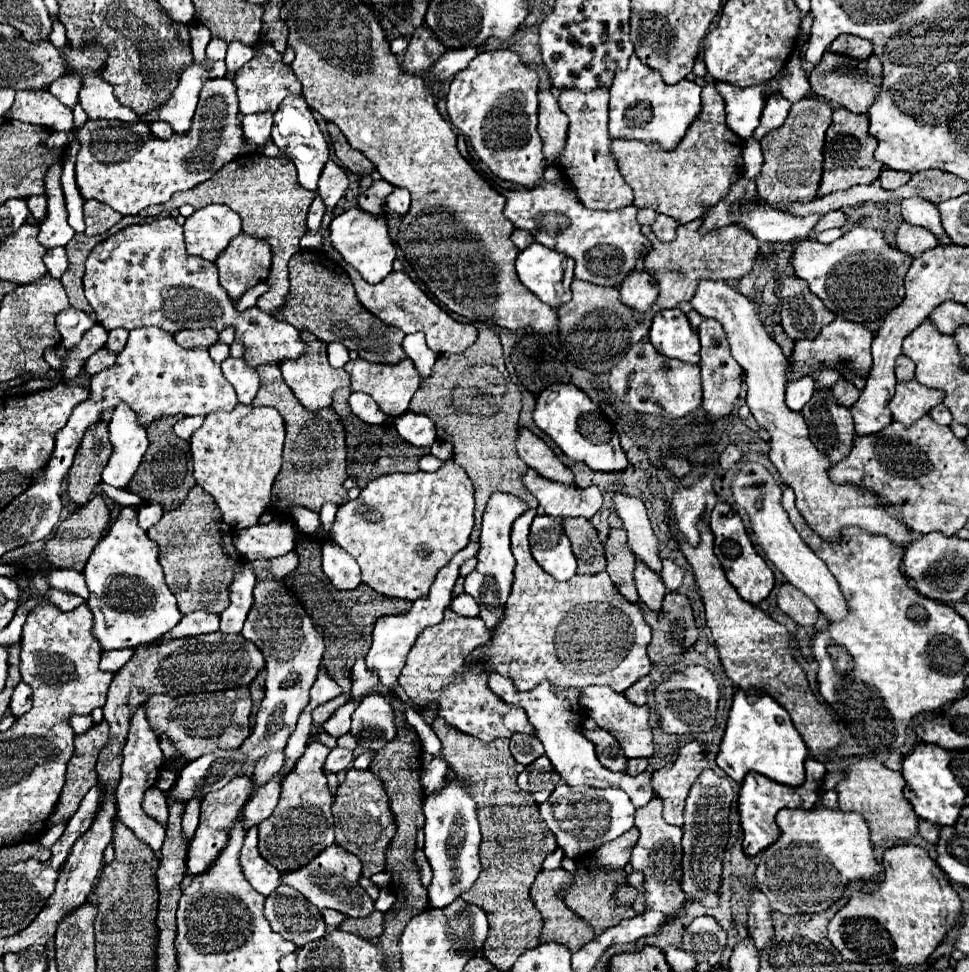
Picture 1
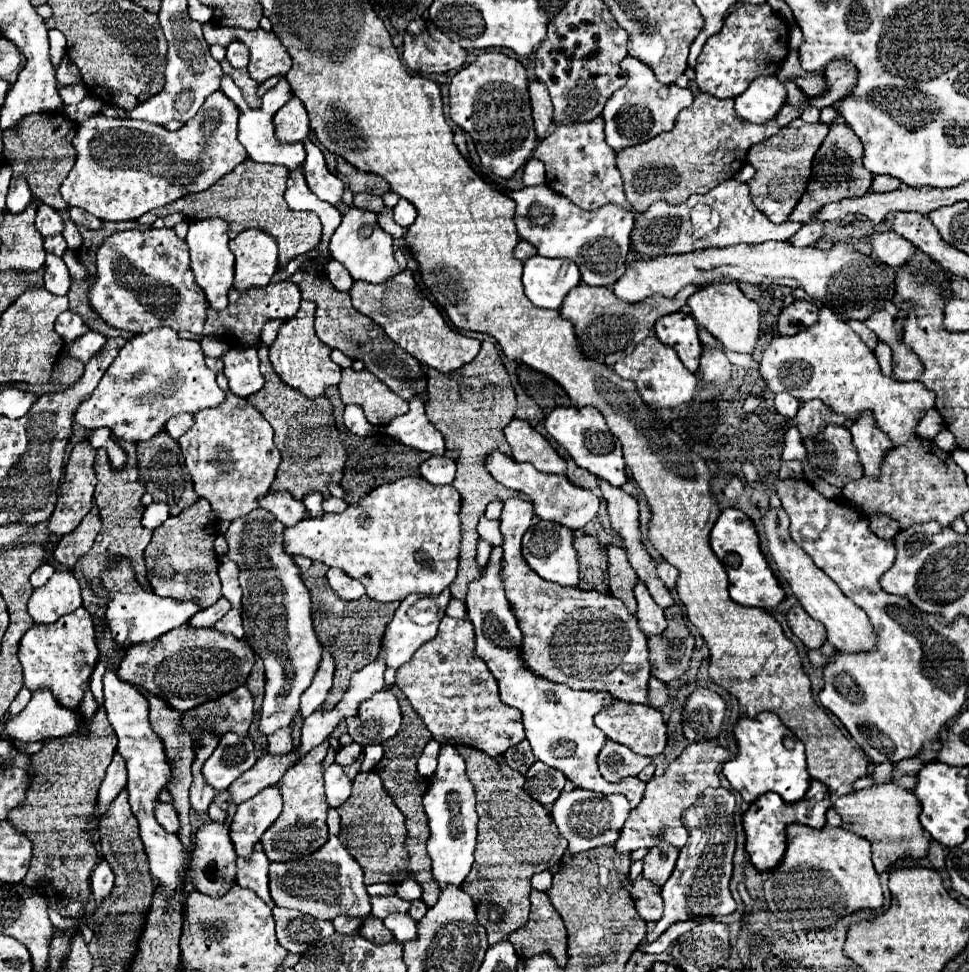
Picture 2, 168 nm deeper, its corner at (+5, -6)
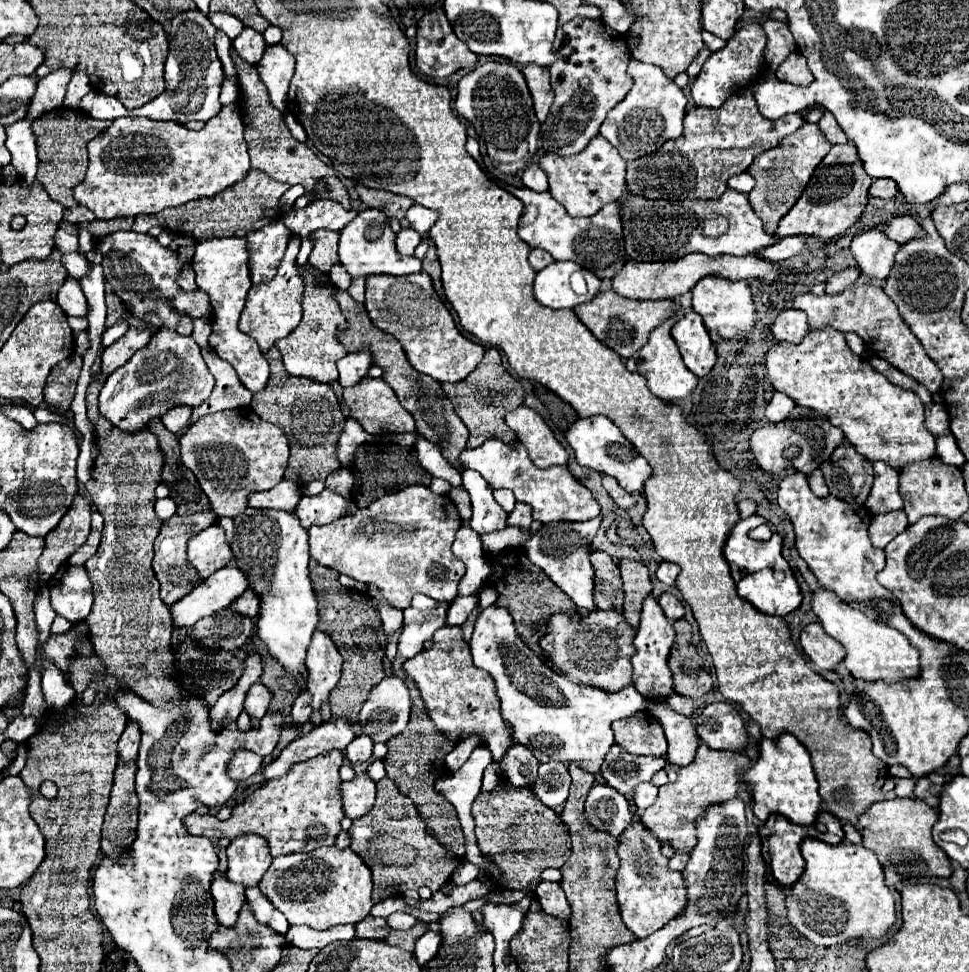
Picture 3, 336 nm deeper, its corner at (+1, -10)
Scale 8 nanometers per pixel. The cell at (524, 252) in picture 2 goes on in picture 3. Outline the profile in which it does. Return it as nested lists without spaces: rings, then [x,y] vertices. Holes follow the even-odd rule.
[[[532,248],[530,250],[530,266],[538,272],[542,268],[546,268],[548,264],[552,264],[554,258],[546,252],[546,250],[540,250],[540,248]]]

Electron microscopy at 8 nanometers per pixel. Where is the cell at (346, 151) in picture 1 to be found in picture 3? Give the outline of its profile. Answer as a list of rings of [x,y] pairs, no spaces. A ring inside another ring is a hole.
[[[362,184],[356,186],[356,192],[360,194],[360,200],[364,206],[384,210],[390,218],[396,218],[396,220],[402,220],[406,216],[406,210],[414,204],[412,198],[398,196],[398,194],[384,192],[384,190],[372,190],[372,188],[366,188]]]

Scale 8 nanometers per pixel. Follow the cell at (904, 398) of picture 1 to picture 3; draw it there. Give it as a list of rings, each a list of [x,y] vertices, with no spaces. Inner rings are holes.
[[[832,328],[810,330],[800,344],[776,342],[766,354],[766,370],[778,392],[788,394],[798,406],[826,414],[844,432],[848,444],[870,462],[882,460],[894,470],[902,470],[910,462],[934,456],[936,438],[924,426],[924,404],[920,398],[912,390],[892,384],[856,356],[842,332]]]

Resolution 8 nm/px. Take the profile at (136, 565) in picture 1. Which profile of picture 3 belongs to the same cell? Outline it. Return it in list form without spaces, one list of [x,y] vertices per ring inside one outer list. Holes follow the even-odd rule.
[[[234,564],[224,566],[172,606],[172,626],[194,626],[194,622],[200,618],[228,608],[246,588],[246,574],[242,574],[242,570],[238,570]]]

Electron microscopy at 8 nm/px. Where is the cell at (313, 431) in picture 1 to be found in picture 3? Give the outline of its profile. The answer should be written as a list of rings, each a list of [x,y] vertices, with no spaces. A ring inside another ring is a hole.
[[[276,346],[264,352],[270,362],[270,378],[262,392],[252,396],[250,408],[266,422],[280,426],[290,442],[290,462],[286,468],[286,478],[304,486],[310,480],[326,480],[326,476],[340,468],[336,458],[336,444],[344,430],[346,416],[338,404],[338,398],[330,384],[310,382],[308,378],[294,378],[286,374],[282,366],[282,356]]]

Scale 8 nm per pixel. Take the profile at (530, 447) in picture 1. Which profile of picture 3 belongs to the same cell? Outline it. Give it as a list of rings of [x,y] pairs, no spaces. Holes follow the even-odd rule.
[[[520,406],[518,410],[512,410],[512,414],[506,414],[506,424],[528,448],[528,454],[538,468],[564,466],[568,462],[568,452],[554,438],[552,430],[536,410]]]

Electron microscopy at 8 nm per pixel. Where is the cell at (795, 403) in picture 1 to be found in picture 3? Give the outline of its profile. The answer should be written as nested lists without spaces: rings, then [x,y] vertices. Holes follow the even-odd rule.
[[[774,392],[774,396],[772,396],[772,400],[768,402],[768,406],[766,406],[766,418],[768,418],[768,422],[782,422],[788,414],[790,414],[790,410],[794,408],[796,404],[786,396],[786,394],[782,394],[782,392]]]

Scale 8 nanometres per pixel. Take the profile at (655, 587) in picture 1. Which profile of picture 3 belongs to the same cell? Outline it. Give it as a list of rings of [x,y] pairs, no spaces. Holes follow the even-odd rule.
[[[648,596],[646,602],[644,602],[644,608],[642,608],[642,620],[640,620],[640,626],[636,630],[636,638],[632,640],[636,652],[634,656],[630,658],[632,662],[632,682],[634,682],[634,688],[644,696],[644,698],[668,698],[670,694],[674,694],[674,684],[672,684],[672,672],[668,668],[668,656],[670,656],[670,650],[672,650],[672,644],[674,644],[674,628],[672,624],[666,620],[660,604]]]

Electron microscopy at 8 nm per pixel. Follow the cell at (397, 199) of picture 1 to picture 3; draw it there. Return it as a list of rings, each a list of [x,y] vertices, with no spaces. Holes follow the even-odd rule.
[[[414,204],[414,206],[408,210],[406,220],[412,224],[412,228],[414,228],[416,232],[420,232],[422,236],[428,236],[430,228],[434,226],[434,220],[438,220],[438,212]]]

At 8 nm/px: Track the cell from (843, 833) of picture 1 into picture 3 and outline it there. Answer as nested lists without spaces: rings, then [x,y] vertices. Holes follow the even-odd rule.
[[[808,838],[802,844],[802,856],[806,862],[804,874],[792,888],[784,890],[786,906],[788,906],[788,920],[802,936],[806,936],[810,942],[818,946],[838,946],[852,938],[864,938],[864,940],[882,938],[894,926],[896,922],[894,896],[884,886],[884,872],[874,852],[866,850],[864,846],[850,844],[850,842],[840,842],[838,846],[830,846],[820,840]]]

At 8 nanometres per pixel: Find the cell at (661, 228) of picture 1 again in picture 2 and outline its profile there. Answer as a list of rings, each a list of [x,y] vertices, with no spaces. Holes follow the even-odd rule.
[[[726,180],[712,188],[706,196],[694,194],[688,202],[678,206],[668,206],[664,202],[654,202],[650,210],[638,214],[632,242],[634,250],[644,256],[668,256],[668,254],[682,254],[694,252],[702,248],[724,248],[732,244],[760,244],[768,240],[790,240],[804,224],[802,222],[770,222],[752,202],[748,184],[738,180]],[[696,210],[696,212],[694,212]],[[692,212],[696,214],[696,226],[692,224]]]

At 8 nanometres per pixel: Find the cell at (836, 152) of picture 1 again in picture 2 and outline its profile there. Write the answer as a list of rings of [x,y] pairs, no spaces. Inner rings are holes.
[[[836,120],[834,126],[830,126],[828,136],[824,138],[820,150],[816,152],[816,158],[812,162],[812,176],[808,182],[808,188],[804,196],[800,198],[798,206],[792,210],[788,220],[796,222],[808,222],[824,204],[838,202],[848,196],[864,196],[870,190],[872,174],[862,166],[862,142],[860,138],[846,126],[846,122]]]

